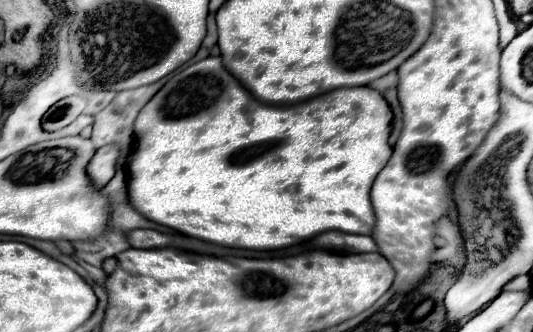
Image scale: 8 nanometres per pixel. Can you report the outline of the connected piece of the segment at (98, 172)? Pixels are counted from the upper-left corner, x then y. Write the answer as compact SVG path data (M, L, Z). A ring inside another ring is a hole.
M108 144L108 146L102 146L92 162L88 164L88 176L92 176L92 182L96 188L104 188L112 176L114 176L114 168L116 168L116 162L118 162L118 156L120 156L120 148L114 146L114 144Z

